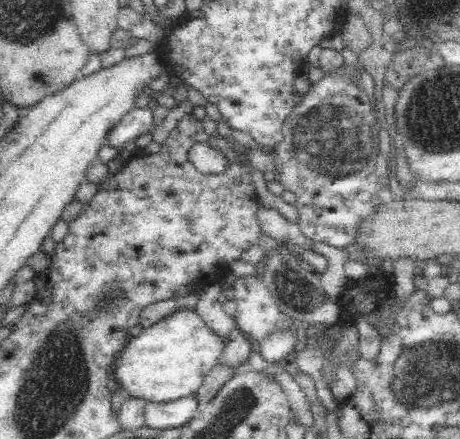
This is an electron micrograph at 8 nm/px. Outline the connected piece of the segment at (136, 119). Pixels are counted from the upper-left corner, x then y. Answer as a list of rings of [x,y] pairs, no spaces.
[[[138,108],[126,113],[124,119],[109,131],[107,145],[120,151],[124,146],[129,147],[130,141],[139,135],[150,133],[154,129],[153,109]]]

